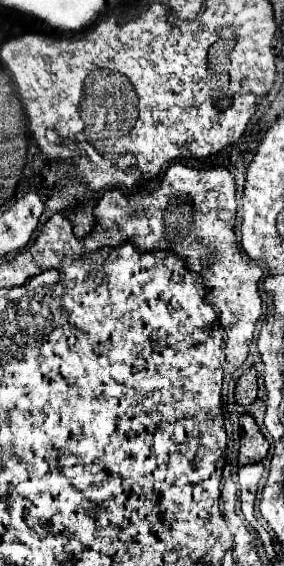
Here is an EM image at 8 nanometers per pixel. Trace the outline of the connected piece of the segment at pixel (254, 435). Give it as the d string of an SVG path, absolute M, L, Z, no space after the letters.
M242 415L240 417L240 427L244 429L242 433L242 441L240 441L240 455L238 455L238 463L240 465L248 465L248 463L258 463L260 459L266 457L268 453L268 441L264 439L264 435L260 433L256 421L252 415Z

